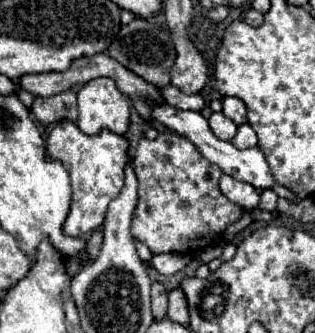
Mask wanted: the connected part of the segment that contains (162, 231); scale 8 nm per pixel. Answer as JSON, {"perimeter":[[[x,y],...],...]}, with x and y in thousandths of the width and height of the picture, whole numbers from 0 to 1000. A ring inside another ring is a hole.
{"perimeter":[[[527,393],[489,423],[451,417],[432,447],[425,514],[438,532],[438,616],[419,652],[419,712],[470,736],[483,760],[622,760],[686,724],[686,712],[698,712],[711,688],[775,640],[762,616],[724,604],[698,580],[698,502],[673,502],[673,489],[660,489],[660,477],[648,477],[635,453],[610,441],[610,423],[584,417],[578,405]]]}

